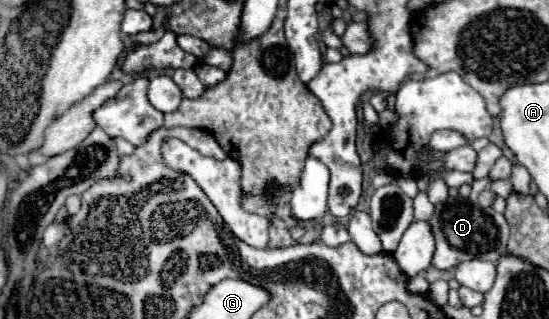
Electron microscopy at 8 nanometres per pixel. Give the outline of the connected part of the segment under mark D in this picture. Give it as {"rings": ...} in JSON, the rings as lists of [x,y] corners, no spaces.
{"rings":[[[449,196],[447,202],[435,204],[433,216],[427,220],[431,224],[431,232],[435,236],[435,254],[431,266],[437,270],[451,270],[465,260],[489,260],[495,262],[503,256],[507,240],[509,240],[509,224],[503,214],[493,208],[481,208],[469,198]]]}

